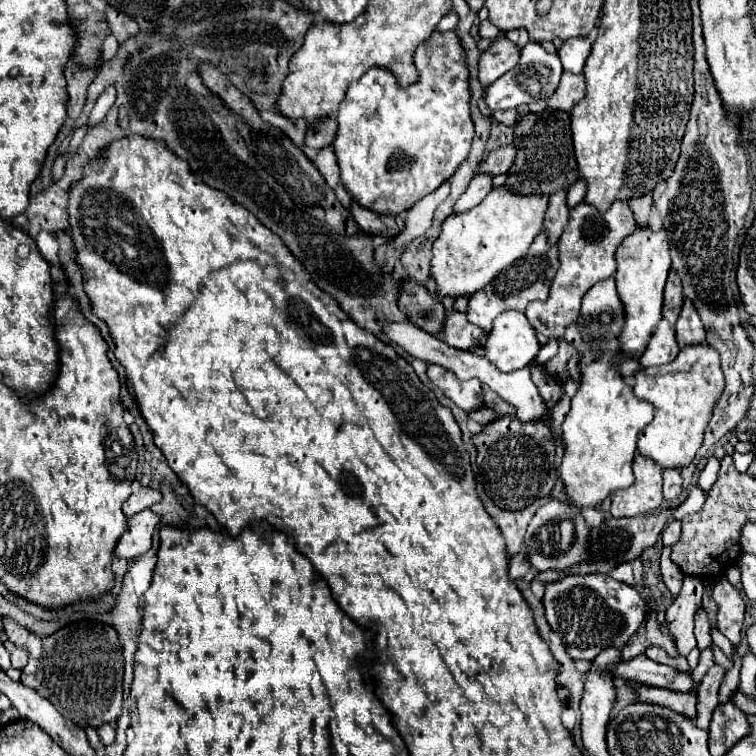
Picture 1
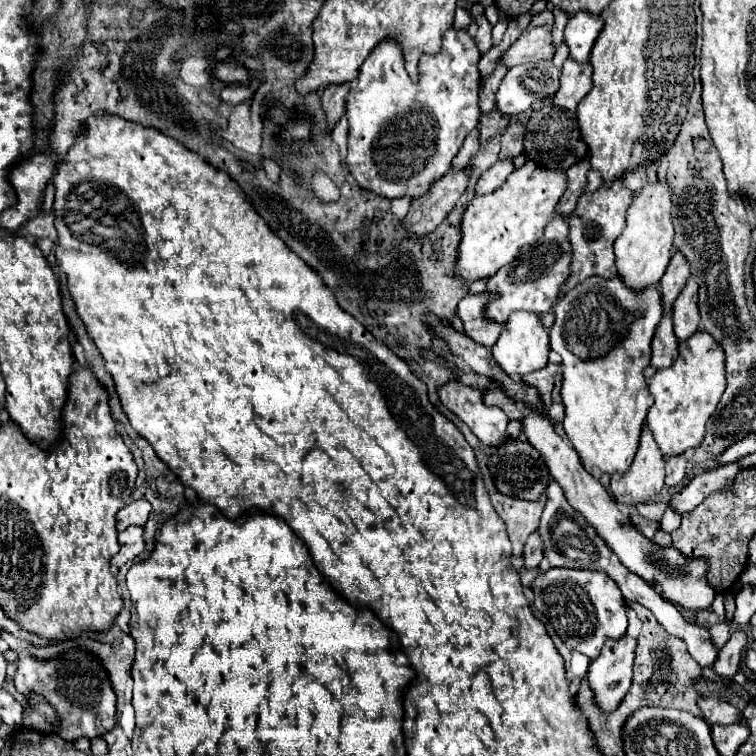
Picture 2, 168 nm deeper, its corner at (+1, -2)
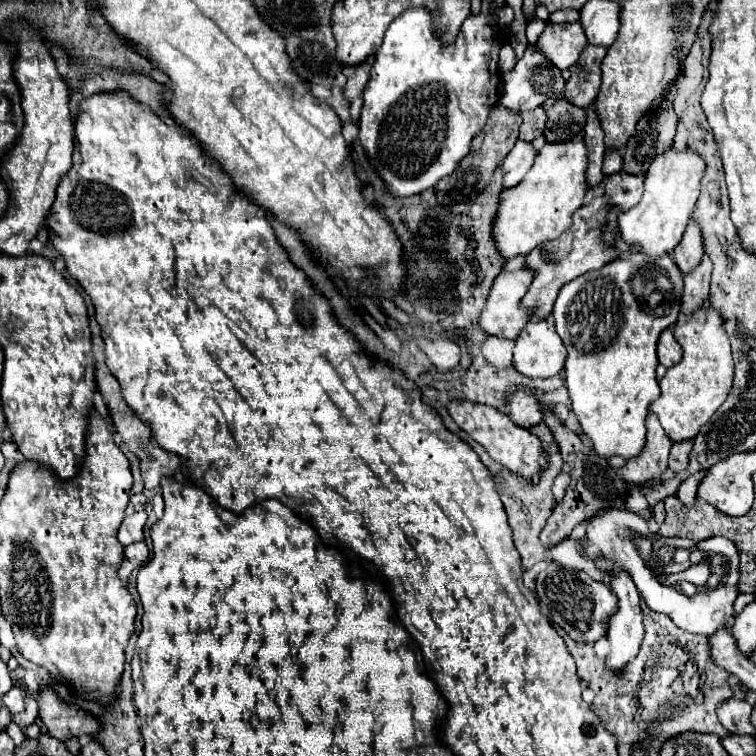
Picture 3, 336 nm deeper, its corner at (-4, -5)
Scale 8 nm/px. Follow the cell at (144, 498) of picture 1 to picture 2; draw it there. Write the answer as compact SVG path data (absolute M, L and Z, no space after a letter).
M136 500L126 504L118 514L116 514L116 528L118 532L126 530L128 526L144 526L148 520L152 506L146 500Z

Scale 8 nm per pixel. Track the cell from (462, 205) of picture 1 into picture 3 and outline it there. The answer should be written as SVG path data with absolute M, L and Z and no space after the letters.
M517 141L501 165L503 187L515 187L525 177L525 173L531 169L533 159L535 159L533 145L525 143L525 141Z

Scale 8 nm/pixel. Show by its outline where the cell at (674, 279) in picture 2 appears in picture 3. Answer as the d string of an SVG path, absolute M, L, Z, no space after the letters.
M689 223L681 243L673 251L673 261L679 267L681 275L687 275L693 271L703 257L703 239L701 239L701 229L697 223Z

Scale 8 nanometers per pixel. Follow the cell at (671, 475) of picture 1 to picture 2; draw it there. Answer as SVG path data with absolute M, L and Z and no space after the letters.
M686 454L666 458L666 484L676 486L686 476Z

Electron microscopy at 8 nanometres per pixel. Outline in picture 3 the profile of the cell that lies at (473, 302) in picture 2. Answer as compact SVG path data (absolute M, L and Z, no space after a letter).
M519 269L515 273L503 271L497 275L485 307L479 315L479 327L487 335L515 339L525 323L533 319L527 315L527 311L519 307L519 301L531 285L531 279L533 273L529 269Z

